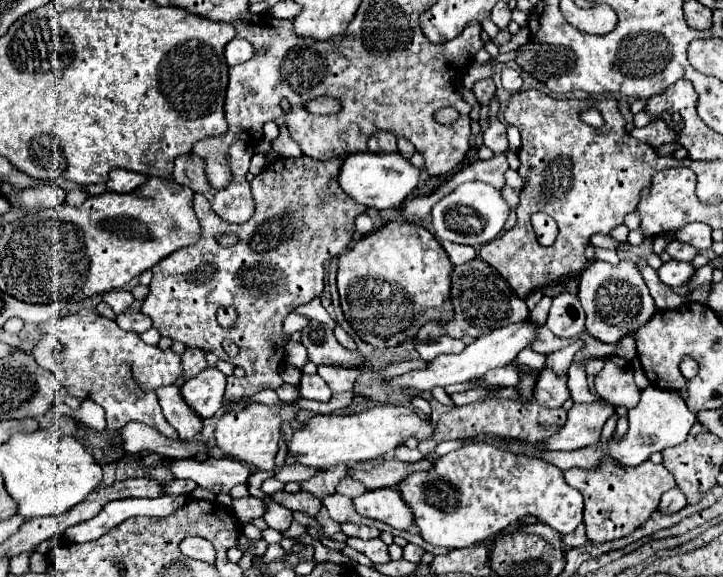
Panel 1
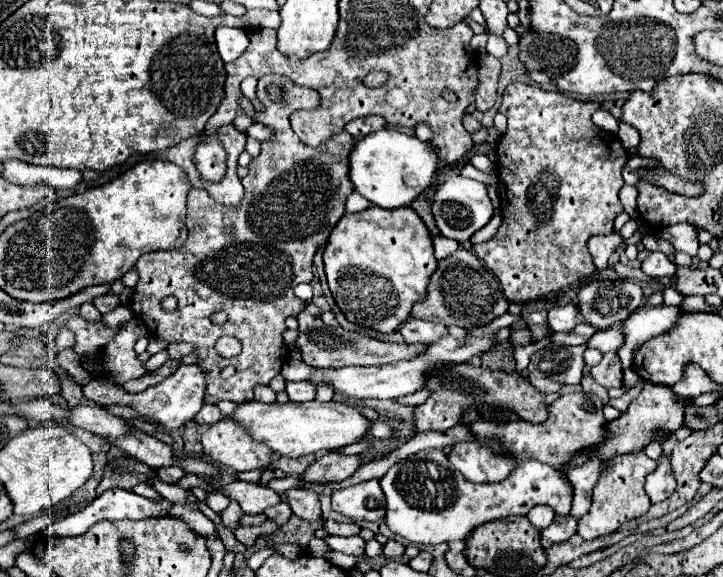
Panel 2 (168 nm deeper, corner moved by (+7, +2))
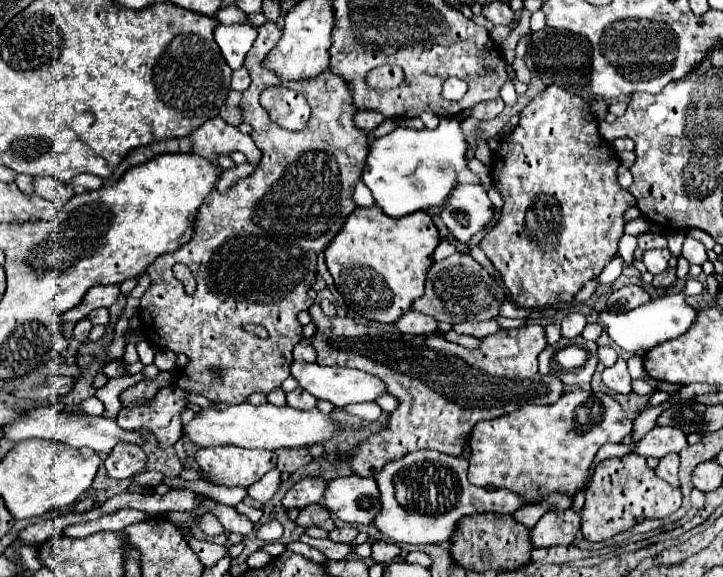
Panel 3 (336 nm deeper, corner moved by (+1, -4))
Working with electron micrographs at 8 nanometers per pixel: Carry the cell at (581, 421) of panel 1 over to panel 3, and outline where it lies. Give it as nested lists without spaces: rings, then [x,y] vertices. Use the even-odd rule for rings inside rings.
[[[580,387],[566,391],[556,403],[552,405],[526,405],[520,411],[514,411],[510,415],[482,421],[474,427],[470,435],[470,469],[468,479],[474,485],[480,487],[504,487],[510,489],[526,501],[544,501],[552,491],[562,491],[566,495],[576,495],[586,479],[588,467],[594,461],[594,455],[598,449],[606,443],[620,443],[630,431],[632,431],[632,419],[626,417],[618,401],[614,401],[606,393],[592,393],[582,391]]]

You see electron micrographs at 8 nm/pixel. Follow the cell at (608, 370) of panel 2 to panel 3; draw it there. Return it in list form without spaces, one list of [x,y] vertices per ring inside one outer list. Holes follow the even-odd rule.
[[[618,359],[612,367],[604,369],[602,381],[616,393],[630,393],[632,391],[632,379],[630,379],[628,365],[624,359]]]

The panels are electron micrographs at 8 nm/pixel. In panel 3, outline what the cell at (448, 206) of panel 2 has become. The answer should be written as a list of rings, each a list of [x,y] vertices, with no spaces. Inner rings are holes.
[[[458,183],[452,189],[440,213],[444,225],[460,243],[470,243],[470,239],[484,229],[492,215],[494,205],[480,183],[476,185]]]

